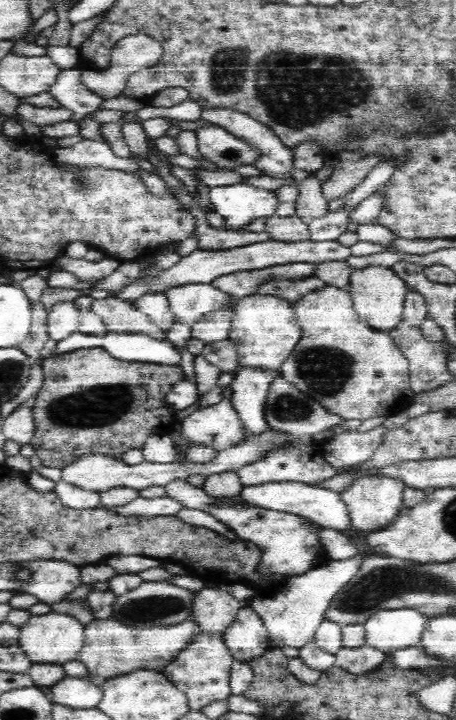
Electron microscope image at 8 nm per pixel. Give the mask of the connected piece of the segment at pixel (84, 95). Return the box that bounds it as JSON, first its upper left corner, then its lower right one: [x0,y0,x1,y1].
[47,65,102,121]

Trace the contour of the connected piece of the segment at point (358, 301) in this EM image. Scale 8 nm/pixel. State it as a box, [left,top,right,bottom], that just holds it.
[348,267,409,332]

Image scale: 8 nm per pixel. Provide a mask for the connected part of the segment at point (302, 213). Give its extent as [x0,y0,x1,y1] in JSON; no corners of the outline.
[294,173,328,224]

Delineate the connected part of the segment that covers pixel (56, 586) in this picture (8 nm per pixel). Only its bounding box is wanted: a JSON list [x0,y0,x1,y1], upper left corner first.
[22,560,81,603]

